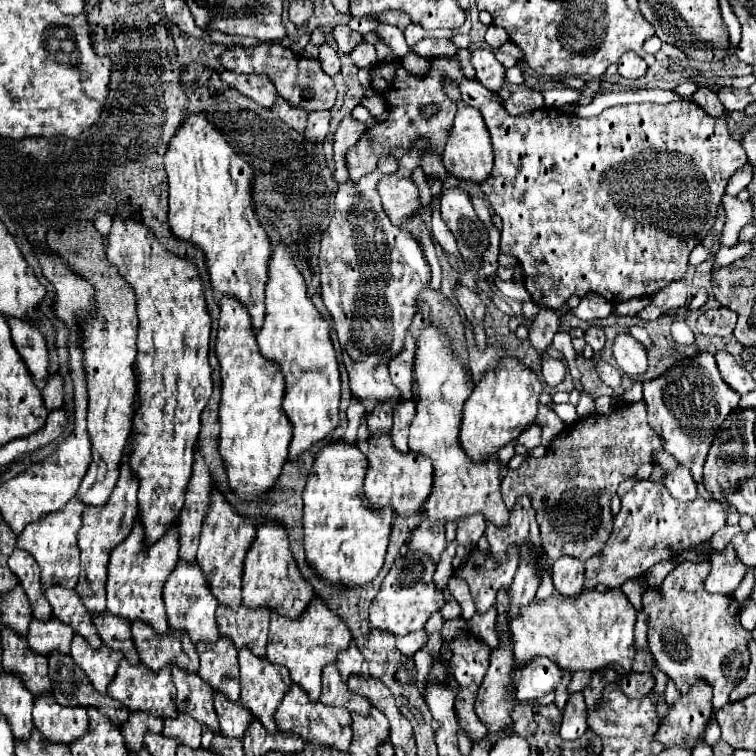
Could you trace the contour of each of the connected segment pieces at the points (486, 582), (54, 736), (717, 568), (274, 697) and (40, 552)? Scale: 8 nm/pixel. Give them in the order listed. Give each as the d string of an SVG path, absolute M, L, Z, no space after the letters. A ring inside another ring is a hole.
M473 549L469 561L455 571L459 579L467 581L477 613L485 613L489 607L493 607L497 593L513 583L513 575L519 565L517 561L517 551L509 551L509 563L497 565L493 559L489 559L489 551L481 553L479 549Z
M51 695L35 699L33 719L49 743L69 745L89 731L89 717L83 707L61 707Z
M729 545L725 551L717 551L711 555L711 573L705 581L705 589L709 593L721 593L721 595L733 595L737 591L737 587L741 585L745 573L747 573L747 565L741 563L741 559L737 557L733 545Z
M241 651L239 653L239 667L241 667L241 705L263 723L263 727L267 729L267 733L275 735L277 733L277 725L275 725L275 711L281 705L285 693L291 687L291 679L289 679L289 671L285 671L285 667L269 663L267 659L255 659L255 655L251 651Z
M71 499L61 511L47 515L45 519L31 523L25 531L17 537L17 549L27 551L33 555L41 569L41 585L43 591L51 585L61 585L65 589L75 589L79 579L79 559L77 559L77 531L81 529L81 515L85 505L79 499Z

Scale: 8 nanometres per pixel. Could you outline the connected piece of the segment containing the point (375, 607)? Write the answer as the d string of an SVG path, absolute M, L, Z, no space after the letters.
M403 557L397 559L395 567L383 579L383 585L369 607L369 621L381 629L389 631L395 637L403 637L411 631L425 627L429 617L443 607L443 593L433 583L435 567L429 567L429 559L421 559L417 565L407 565L403 569Z

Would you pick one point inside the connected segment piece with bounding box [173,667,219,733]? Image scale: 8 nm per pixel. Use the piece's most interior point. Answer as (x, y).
(194, 697)

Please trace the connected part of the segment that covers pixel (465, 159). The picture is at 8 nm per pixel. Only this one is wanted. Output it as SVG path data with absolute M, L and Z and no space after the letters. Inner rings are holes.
M465 103L457 105L455 125L451 129L451 135L449 135L445 153L443 153L443 165L445 165L447 173L459 181L481 183L491 175L491 169L493 169L491 139L489 139L489 131L485 127L485 121L475 107L467 107Z

